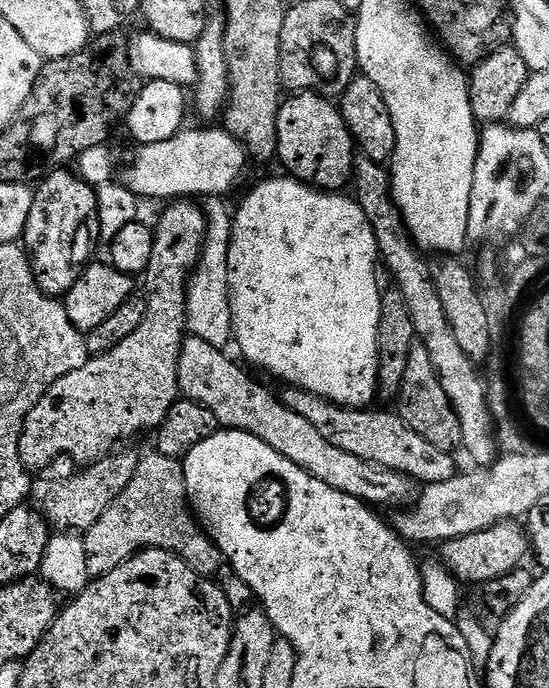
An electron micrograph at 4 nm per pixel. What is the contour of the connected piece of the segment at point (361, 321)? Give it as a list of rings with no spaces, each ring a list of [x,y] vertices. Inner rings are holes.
[[[295,178],[288,180],[264,180],[244,201],[240,209],[235,209],[232,221],[232,241],[228,259],[228,289],[230,290],[230,310],[232,311],[232,335],[234,344],[256,368],[285,380],[285,385],[302,392],[312,392],[341,408],[367,409],[372,399],[376,400],[377,380],[379,378],[378,328],[380,324],[381,289],[376,280],[379,252],[373,227],[359,203],[336,192],[315,189]]]

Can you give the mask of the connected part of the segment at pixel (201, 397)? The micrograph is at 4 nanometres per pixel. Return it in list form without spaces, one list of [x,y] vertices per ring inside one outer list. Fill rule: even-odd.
[[[189,335],[180,348],[178,358],[181,393],[187,399],[206,406],[206,410],[214,414],[217,425],[262,438],[266,446],[278,450],[282,458],[290,458],[294,466],[302,466],[302,470],[318,478],[318,482],[326,482],[326,486],[334,486],[334,490],[342,490],[369,506],[413,499],[414,484],[407,476],[354,458],[354,454],[346,454],[346,450],[338,450],[338,446],[330,446],[330,442],[326,442],[326,438],[322,438],[322,434],[318,434],[318,430],[314,430],[306,418],[294,414],[277,397],[275,400],[262,385],[255,384],[228,354],[227,351],[210,346],[208,342],[202,342],[202,338]]]

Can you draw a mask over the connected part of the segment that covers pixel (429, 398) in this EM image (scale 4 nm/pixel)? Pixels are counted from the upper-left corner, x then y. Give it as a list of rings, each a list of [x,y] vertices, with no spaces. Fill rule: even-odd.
[[[416,340],[410,348],[408,365],[396,397],[397,404],[396,412],[400,420],[414,433],[422,436],[424,441],[448,452],[457,447],[459,441],[457,416],[454,414],[452,404],[441,386],[441,380],[437,378],[430,354],[427,353],[424,344],[420,341]]]

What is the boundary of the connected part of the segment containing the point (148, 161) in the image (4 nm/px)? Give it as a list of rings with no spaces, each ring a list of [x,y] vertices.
[[[190,126],[163,142],[143,145],[126,172],[127,191],[163,202],[226,196],[245,170],[248,155],[244,147],[223,127],[208,128],[202,130]]]

